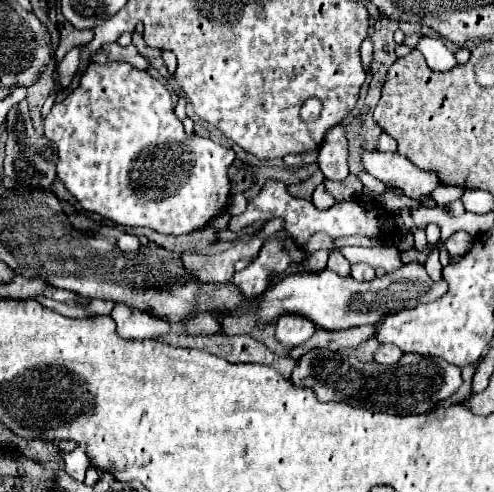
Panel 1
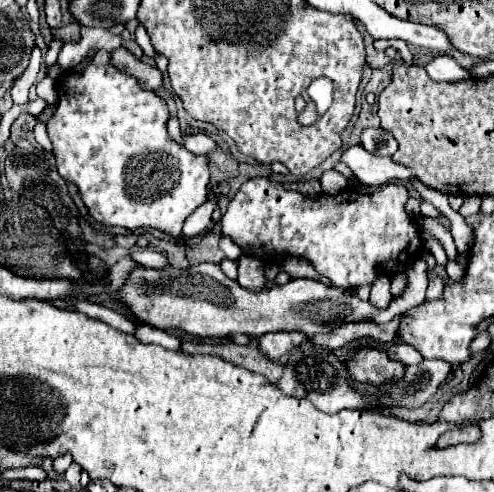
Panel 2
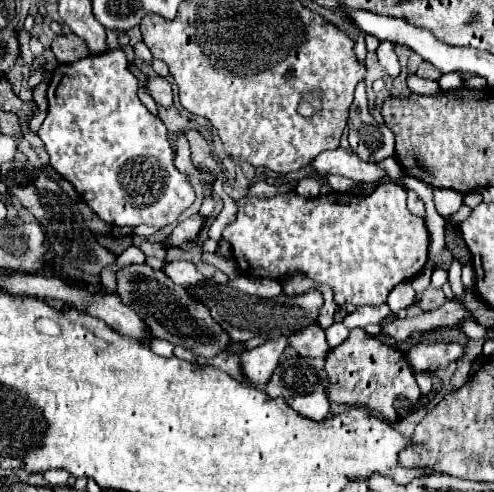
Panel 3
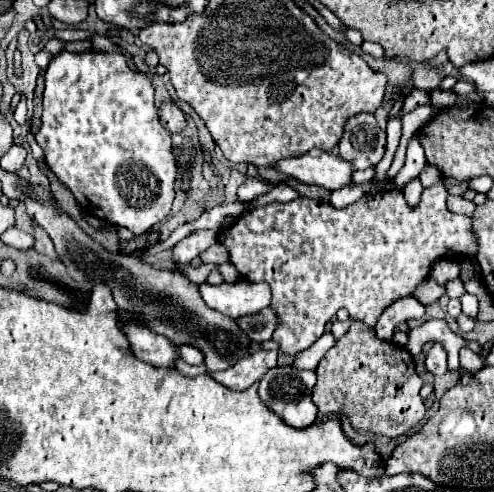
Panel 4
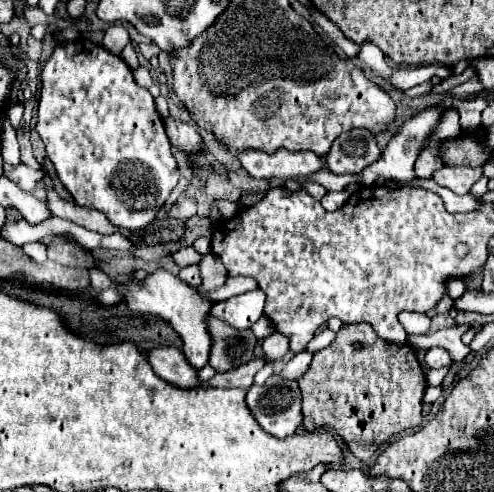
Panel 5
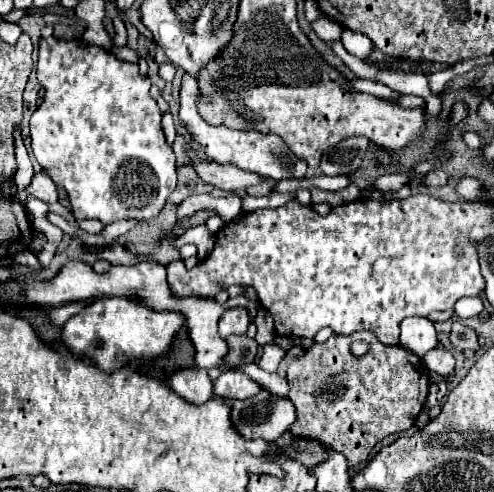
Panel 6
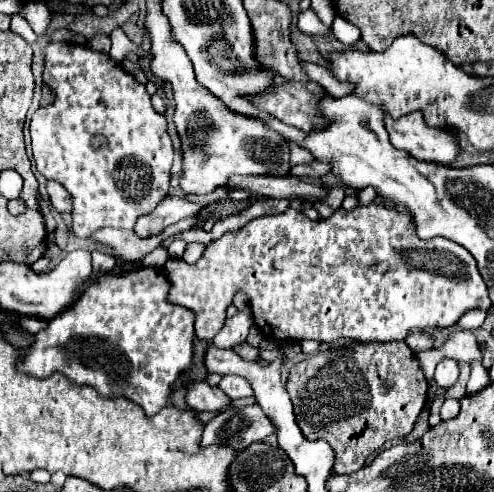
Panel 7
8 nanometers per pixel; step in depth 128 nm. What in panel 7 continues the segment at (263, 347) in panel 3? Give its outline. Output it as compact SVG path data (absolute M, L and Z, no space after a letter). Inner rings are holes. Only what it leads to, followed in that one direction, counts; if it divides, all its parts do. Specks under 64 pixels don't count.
M222 376L220 380L220 390L230 398L230 400L236 400L236 398L246 398L246 396L252 396L252 388L248 384L246 378L240 378L240 376Z

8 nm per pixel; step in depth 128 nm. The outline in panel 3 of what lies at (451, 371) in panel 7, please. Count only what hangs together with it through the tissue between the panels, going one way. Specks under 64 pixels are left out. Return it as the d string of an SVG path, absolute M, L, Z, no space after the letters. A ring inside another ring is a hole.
M416 344L404 352L408 364L416 370L440 370L446 368L450 362L456 362L464 356L462 344Z

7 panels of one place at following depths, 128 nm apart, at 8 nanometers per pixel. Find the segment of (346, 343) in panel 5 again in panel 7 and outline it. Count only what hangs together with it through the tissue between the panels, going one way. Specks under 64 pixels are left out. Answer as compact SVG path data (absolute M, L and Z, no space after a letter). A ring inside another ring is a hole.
M354 342L352 346L318 352L298 362L288 376L288 392L294 402L296 422L308 440L322 438L336 452L336 474L352 474L366 464L366 458L384 446L386 440L402 438L412 432L412 426L426 404L428 382L420 370L416 354L404 342Z

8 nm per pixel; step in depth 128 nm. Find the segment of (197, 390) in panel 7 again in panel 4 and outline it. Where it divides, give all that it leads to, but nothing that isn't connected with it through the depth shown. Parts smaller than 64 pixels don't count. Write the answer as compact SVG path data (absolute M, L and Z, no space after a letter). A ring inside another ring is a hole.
M136 322L120 324L120 332L128 338L130 350L138 360L160 368L174 368L174 360L178 358L178 348L170 344L166 336L160 336Z

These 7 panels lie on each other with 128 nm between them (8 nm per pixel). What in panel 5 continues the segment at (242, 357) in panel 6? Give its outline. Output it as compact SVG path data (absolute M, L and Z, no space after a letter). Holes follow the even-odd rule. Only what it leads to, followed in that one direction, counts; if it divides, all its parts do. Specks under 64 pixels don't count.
M208 316L208 332L212 336L212 358L214 370L232 370L254 358L256 336L252 330L236 330L214 316Z

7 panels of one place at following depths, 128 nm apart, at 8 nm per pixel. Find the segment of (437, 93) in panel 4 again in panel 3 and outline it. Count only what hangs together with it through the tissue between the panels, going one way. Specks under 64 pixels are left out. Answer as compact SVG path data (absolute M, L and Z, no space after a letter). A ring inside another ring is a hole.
M415 73L407 76L406 83L409 89L416 94L431 96L440 91L437 81L419 78Z

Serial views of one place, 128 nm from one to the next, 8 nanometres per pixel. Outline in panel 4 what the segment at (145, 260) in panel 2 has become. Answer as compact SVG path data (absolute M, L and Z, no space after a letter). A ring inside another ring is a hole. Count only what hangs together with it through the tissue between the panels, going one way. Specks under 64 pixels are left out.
M238 280L234 284L224 282L220 286L202 282L198 288L200 288L204 302L210 308L214 308L230 318L254 314L254 312L266 308L272 300L272 290L268 288L268 284L262 284L262 282L252 284L248 280Z

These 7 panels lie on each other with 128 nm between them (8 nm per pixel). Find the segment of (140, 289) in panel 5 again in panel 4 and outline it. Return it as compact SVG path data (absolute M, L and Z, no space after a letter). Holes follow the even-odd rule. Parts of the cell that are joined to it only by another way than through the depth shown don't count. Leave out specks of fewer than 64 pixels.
M180 346L178 348L178 354L188 364L202 364L204 362L202 352L198 352L198 348L192 348L192 346Z

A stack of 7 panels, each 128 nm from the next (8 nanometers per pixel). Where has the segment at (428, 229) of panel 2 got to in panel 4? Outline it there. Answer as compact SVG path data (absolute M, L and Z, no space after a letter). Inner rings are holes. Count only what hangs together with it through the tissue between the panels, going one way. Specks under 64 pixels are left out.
M414 178L412 182L408 182L406 184L406 188L404 188L404 196L406 196L406 202L410 204L410 206L414 206L416 202L420 202L420 196L422 196L422 184L420 184L420 180L418 178Z

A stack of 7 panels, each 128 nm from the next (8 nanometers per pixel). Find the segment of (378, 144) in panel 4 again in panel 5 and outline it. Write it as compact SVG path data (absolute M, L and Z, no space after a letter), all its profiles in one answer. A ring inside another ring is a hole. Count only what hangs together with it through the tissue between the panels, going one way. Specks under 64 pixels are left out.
M356 128L340 134L340 138L332 144L326 162L328 170L334 174L356 174L374 164L380 154L382 150L376 144L376 136L368 130Z

